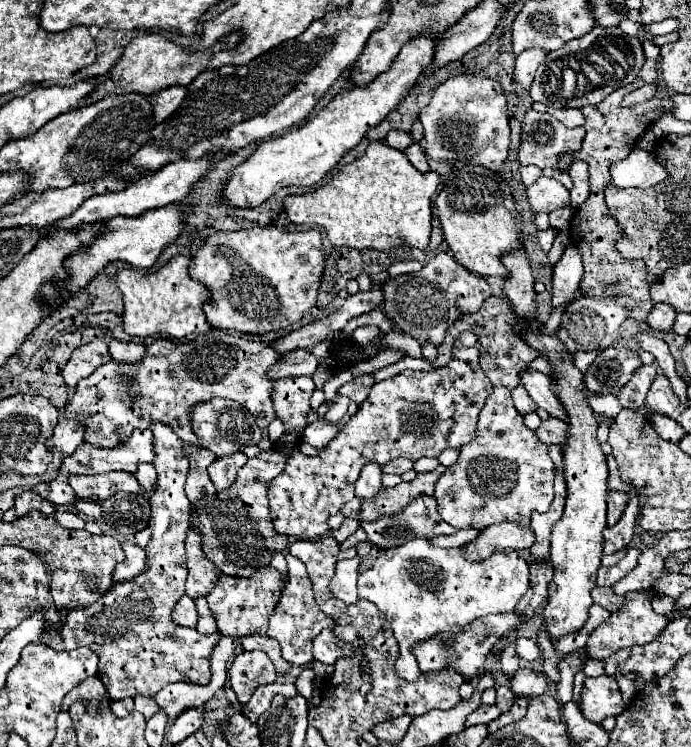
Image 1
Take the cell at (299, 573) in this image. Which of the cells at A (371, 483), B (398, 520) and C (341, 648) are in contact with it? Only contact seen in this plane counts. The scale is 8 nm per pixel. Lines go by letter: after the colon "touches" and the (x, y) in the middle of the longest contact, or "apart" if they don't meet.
A: apart
B: apart
C: touches (314, 639)

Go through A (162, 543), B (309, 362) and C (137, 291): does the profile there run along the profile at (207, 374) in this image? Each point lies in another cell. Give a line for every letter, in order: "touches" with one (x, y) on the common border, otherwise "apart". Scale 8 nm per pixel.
A: touches (170, 428)
B: touches (270, 367)
C: touches (169, 338)

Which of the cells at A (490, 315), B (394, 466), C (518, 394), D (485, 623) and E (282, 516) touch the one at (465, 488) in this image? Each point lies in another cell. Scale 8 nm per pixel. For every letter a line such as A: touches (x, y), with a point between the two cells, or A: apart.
A: touches (503, 387)
B: apart
C: touches (514, 405)
D: apart
E: touches (477, 420)

